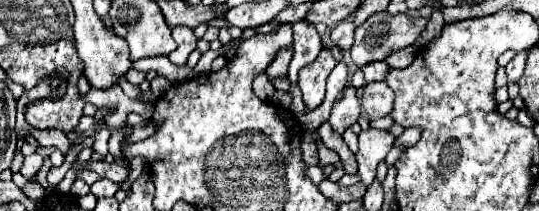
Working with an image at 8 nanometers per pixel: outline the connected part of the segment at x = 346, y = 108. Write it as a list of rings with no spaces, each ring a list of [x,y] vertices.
[[[345,87],[343,97],[335,103],[331,111],[329,123],[337,135],[343,135],[343,131],[349,129],[357,121],[359,113],[361,113],[361,105],[359,105],[357,91],[353,87]]]

